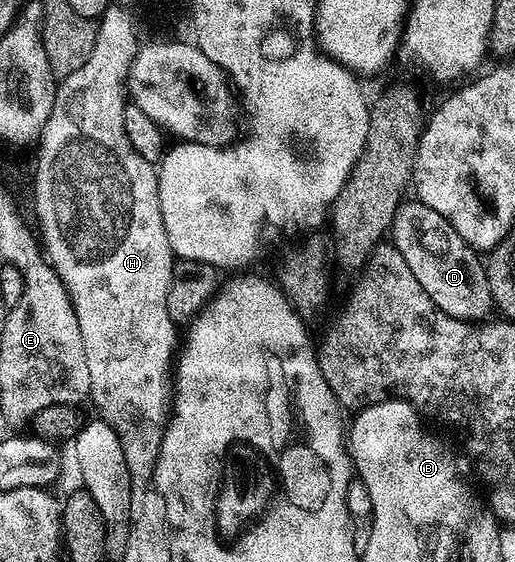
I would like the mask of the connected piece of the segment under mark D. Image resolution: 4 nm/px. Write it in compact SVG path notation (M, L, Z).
M410 200L400 204L392 219L389 237L395 249L401 251L405 263L409 263L409 271L413 271L417 283L425 287L425 295L429 295L429 299L433 299L435 306L445 311L445 315L472 323L486 322L492 316L493 302L487 267L480 254L465 243L461 235L457 235L445 215L433 211L433 207L424 201Z

